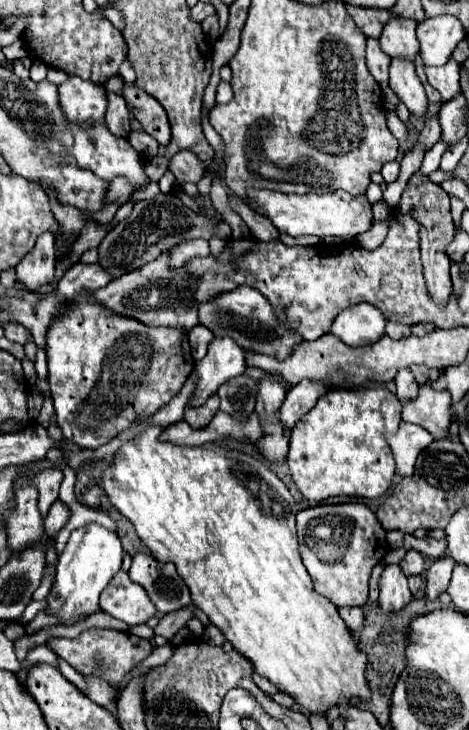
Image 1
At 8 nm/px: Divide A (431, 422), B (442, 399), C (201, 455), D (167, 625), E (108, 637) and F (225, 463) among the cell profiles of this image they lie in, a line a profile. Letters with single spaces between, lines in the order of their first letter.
A B
C F
D
E

